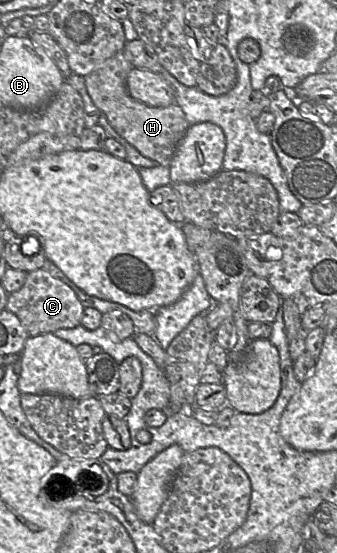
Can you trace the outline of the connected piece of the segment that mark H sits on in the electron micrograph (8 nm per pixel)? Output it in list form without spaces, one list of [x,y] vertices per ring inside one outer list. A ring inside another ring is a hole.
[[[118,52],[84,77],[86,89],[94,104],[122,138],[160,166],[170,166],[177,146],[190,125],[183,110],[176,104],[151,107],[133,99],[126,87],[127,75],[133,68],[123,52]]]

